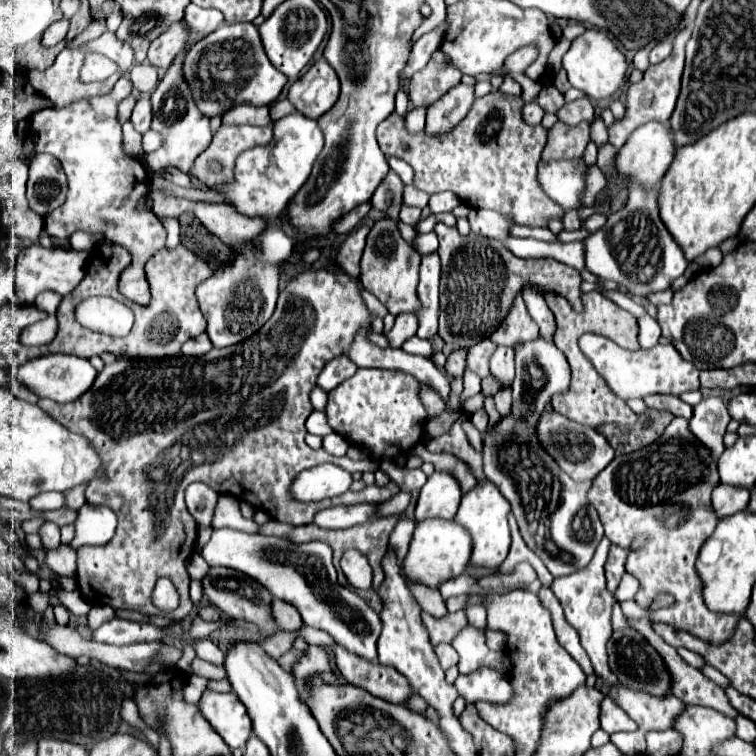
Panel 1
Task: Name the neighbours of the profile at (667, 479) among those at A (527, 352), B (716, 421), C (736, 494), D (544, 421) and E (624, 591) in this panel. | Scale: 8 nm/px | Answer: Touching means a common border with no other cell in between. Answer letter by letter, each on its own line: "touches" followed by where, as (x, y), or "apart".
A: touches (595, 510)
B: touches (699, 441)
C: touches (711, 502)
D: touches (603, 468)
E: touches (636, 580)

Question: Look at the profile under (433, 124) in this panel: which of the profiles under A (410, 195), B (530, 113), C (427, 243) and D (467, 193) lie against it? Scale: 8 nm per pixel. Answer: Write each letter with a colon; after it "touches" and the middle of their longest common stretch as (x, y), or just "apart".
A: apart
B: apart
C: apart
D: touches (453, 126)

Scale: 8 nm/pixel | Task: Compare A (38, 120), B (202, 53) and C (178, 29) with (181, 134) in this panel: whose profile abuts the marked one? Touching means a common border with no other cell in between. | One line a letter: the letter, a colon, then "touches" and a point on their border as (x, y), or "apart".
A: touches (145, 167)
B: touches (190, 91)
C: touches (172, 62)

